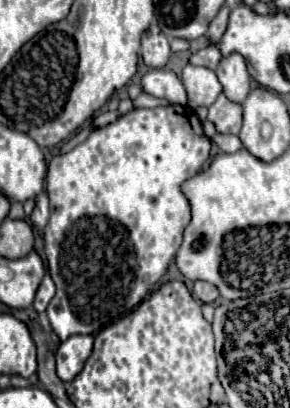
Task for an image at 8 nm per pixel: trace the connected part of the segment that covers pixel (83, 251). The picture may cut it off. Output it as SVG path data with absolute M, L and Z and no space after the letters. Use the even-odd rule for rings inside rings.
M168 105L168 107L156 107L156 109L132 109L130 113L122 115L118 121L96 129L94 133L90 133L90 137L80 143L78 147L74 147L70 153L66 155L56 155L52 157L50 165L48 165L48 177L46 177L46 193L50 199L50 221L44 229L44 241L46 241L46 261L48 261L48 273L56 285L56 295L50 301L46 315L48 321L54 329L54 333L60 337L60 341L66 341L70 335L82 333L82 335L94 335L98 333L102 327L110 325L116 321L116 317L132 311L134 307L138 307L138 303L152 291L152 287L162 279L162 275L166 273L168 263L174 259L174 253L178 251L180 243L182 243L182 233L184 227L190 223L190 203L184 197L184 193L180 191L180 185L194 177L204 161L210 155L210 139L204 135L200 119L196 113L186 113L184 109L176 107L176 105ZM94 233L92 241L88 241L88 235Z

